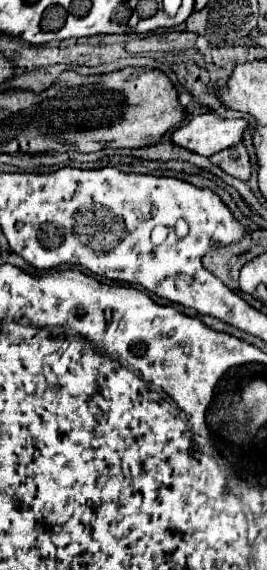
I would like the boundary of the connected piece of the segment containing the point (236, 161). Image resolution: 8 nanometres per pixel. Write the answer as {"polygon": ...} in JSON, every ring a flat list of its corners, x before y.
{"polygon":[[243,143,211,155,209,161,213,165,221,167,225,173,229,173,235,179,247,181,251,177,251,163,249,163,249,155,247,155,247,149]]}

